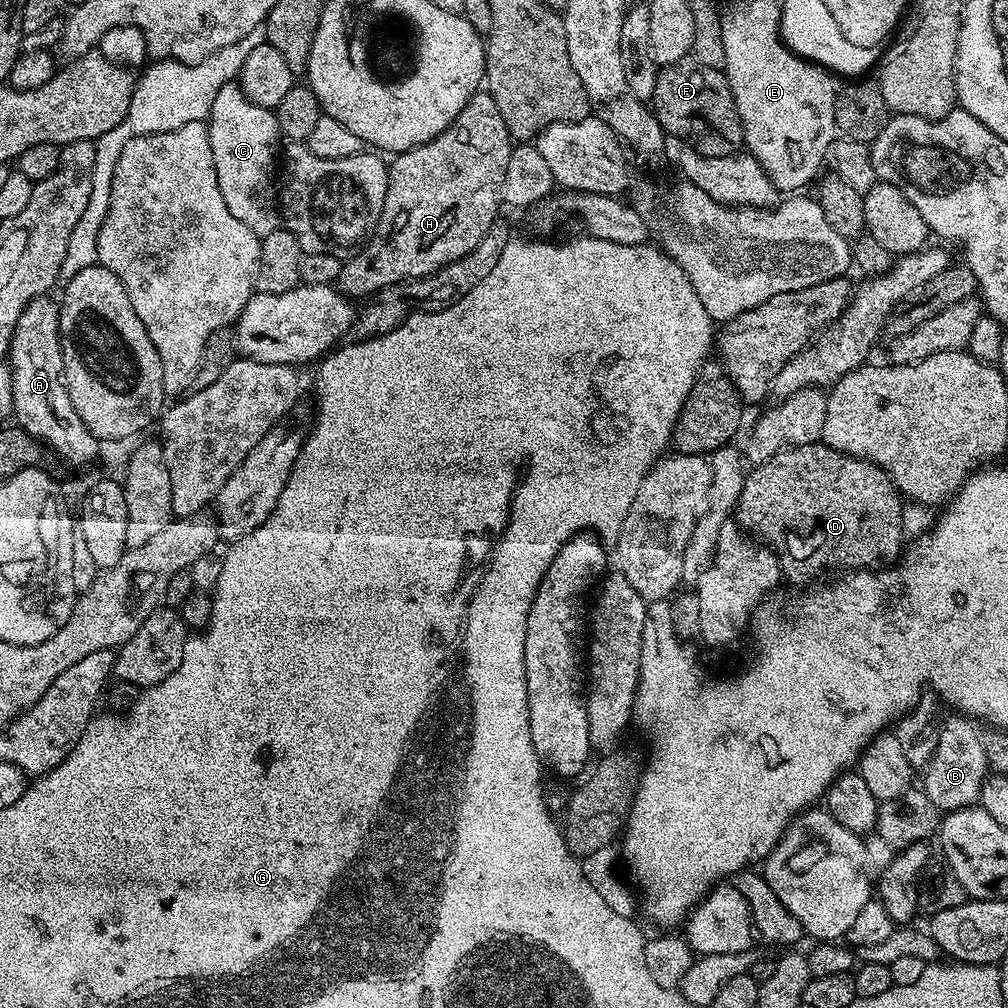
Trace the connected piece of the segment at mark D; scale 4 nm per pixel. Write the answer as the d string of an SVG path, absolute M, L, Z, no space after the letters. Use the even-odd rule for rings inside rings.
M817 442L787 448L785 452L774 454L774 458L765 464L755 465L745 475L740 501L734 509L734 520L757 541L771 546L785 557L788 555L789 560L783 561L782 572L787 579L789 576L796 580L799 576L820 576L827 568L879 570L895 565L902 554L900 542L905 539L902 532L904 505L894 482L877 464Z

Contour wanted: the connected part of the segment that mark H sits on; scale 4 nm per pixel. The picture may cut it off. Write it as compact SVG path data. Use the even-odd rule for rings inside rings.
M477 90L470 98L470 102L466 102L466 106L462 106L462 110L458 114L456 121L446 130L442 130L442 134L438 134L430 142L419 144L417 148L411 148L410 150L399 153L393 159L396 161L391 161L388 164L386 202L384 203L384 209L378 218L375 228L372 229L363 247L355 254L352 254L357 254L357 256L349 255L347 257L349 260L345 259L340 265L340 278L338 281L340 291L349 298L357 298L356 296L371 298L386 286L394 286L395 284L401 284L404 280L417 280L423 276L429 276L446 266L450 266L454 262L458 262L458 258L466 258L466 254L470 254L470 250L477 248L482 242L482 238L486 238L486 230L490 230L492 223L501 215L500 208L502 209L502 205L504 204L504 199L502 198L502 182L506 178L506 166L510 162L510 154L512 153L513 147L513 138L506 130L506 122L502 122L502 114L498 114L498 106L494 102L494 98L487 90Z

